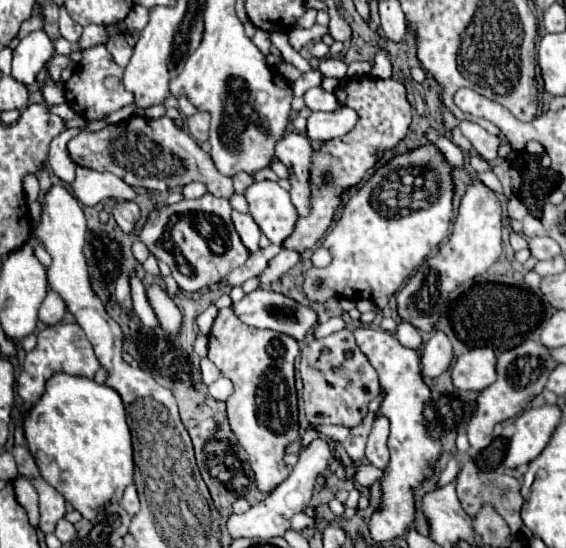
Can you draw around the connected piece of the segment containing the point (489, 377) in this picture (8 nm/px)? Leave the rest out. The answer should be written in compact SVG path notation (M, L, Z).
M489 346L473 348L455 358L451 380L459 390L483 390L495 380L495 350Z

